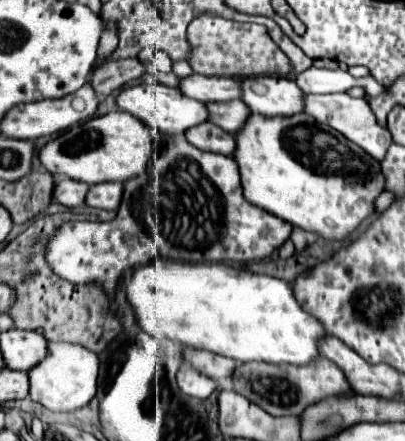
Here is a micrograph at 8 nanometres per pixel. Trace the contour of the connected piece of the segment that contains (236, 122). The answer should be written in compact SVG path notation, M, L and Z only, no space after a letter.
M241 99L229 103L207 103L207 107L209 107L211 123L219 125L221 129L233 135L245 125L245 121L251 115L251 109Z

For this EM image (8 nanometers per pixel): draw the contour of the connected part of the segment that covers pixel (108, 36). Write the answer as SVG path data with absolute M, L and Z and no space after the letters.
M103 29L103 35L101 35L101 43L99 43L99 57L107 55L109 51L113 51L117 47L117 37L113 33L109 33L107 29Z

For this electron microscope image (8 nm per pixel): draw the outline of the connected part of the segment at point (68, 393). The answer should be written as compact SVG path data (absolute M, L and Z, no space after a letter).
M51 343L49 357L29 371L31 399L45 405L51 411L77 411L97 395L99 357L97 353L69 343Z

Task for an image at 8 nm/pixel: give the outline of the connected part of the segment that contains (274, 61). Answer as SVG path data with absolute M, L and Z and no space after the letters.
M199 13L187 27L187 39L193 45L193 53L189 65L199 75L241 75L241 77L255 77L255 75L289 75L291 65L289 59L268 34L264 25L229 21L223 17L213 17L209 13Z

